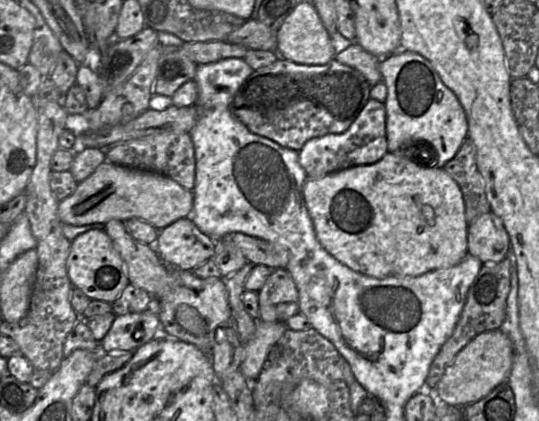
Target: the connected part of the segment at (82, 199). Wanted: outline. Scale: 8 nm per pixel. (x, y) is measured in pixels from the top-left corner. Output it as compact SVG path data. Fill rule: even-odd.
M105 160L90 176L77 184L70 196L59 202L57 213L61 223L75 226L138 218L160 231L180 218L190 217L193 200L192 191L169 177Z

